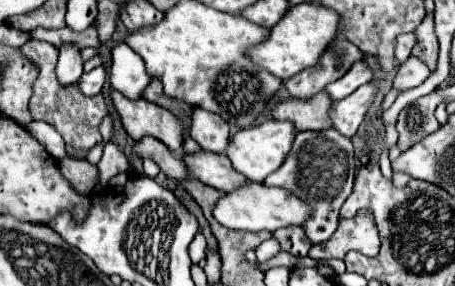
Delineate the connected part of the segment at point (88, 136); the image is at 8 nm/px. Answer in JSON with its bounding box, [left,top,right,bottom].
[23,39,107,151]

